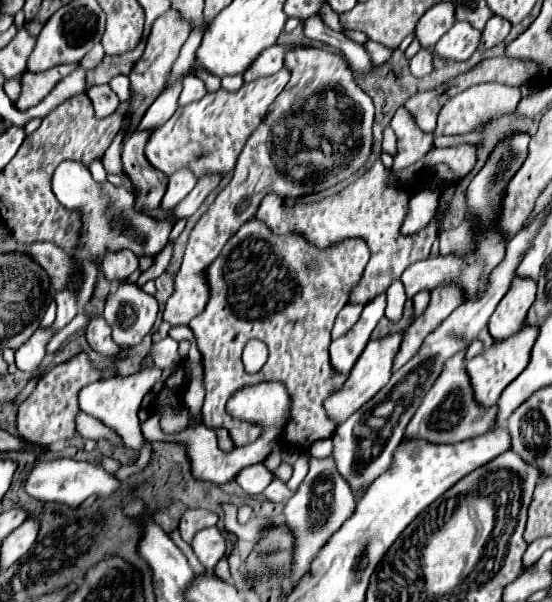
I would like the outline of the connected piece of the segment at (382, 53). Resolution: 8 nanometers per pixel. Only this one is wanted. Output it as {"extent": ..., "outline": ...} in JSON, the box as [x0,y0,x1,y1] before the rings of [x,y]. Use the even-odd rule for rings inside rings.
{"extent":[364,40,392,66],"outline":[[[368,40],[364,46],[368,48],[374,64],[380,64],[380,66],[382,66],[382,64],[386,64],[386,62],[390,60],[390,56],[392,56],[392,50],[388,50],[388,48],[384,48],[382,44],[376,44],[376,42],[372,42],[372,40]]]}

